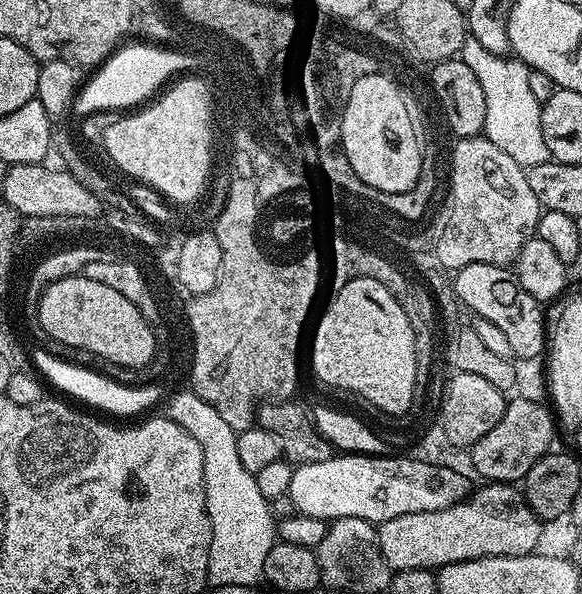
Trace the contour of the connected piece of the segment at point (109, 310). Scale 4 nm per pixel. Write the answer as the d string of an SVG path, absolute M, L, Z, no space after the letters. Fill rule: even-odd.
M85 274L65 277L49 285L38 304L40 325L57 342L92 351L126 370L147 368L152 363L156 352L153 333L133 302L112 287L95 282Z

